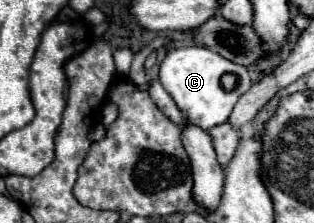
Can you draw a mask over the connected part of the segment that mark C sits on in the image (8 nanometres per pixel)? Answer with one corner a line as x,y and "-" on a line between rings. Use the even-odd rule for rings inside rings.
192,45
192,47
180,47
180,49
172,49
164,61
160,63
160,83
162,87
170,93
170,97
174,99
174,103
178,105
178,109
186,115
186,119
208,131
220,123
224,123
238,97
242,93
246,93
252,85
250,81
250,75
248,75
248,69
242,67
242,65
234,65
232,61
226,61
222,55
206,49
206,47
198,47
198,45
-
224,73
234,73
238,77
238,83
232,91
224,91
222,85
220,85
220,77

